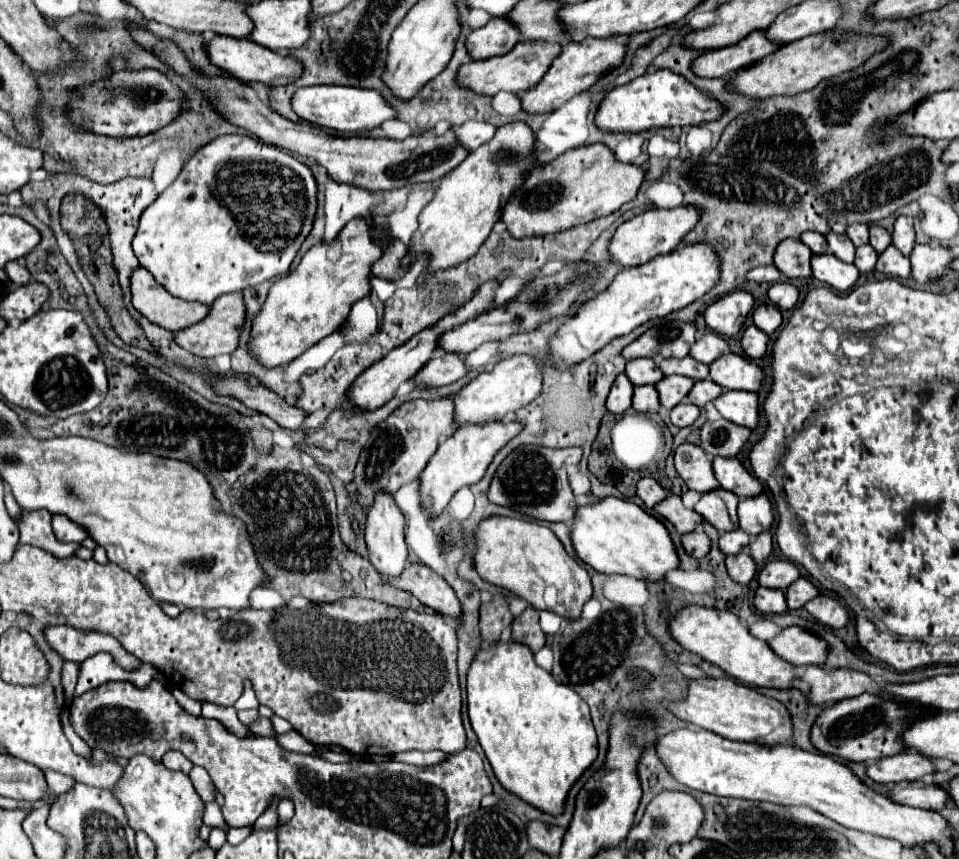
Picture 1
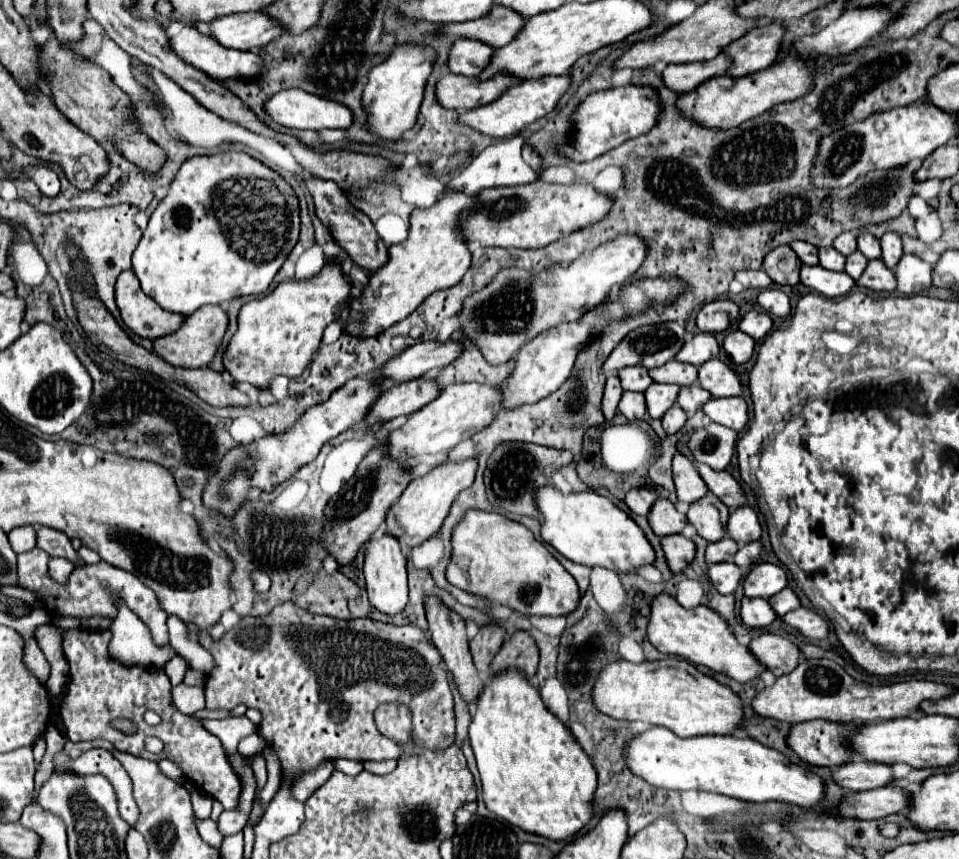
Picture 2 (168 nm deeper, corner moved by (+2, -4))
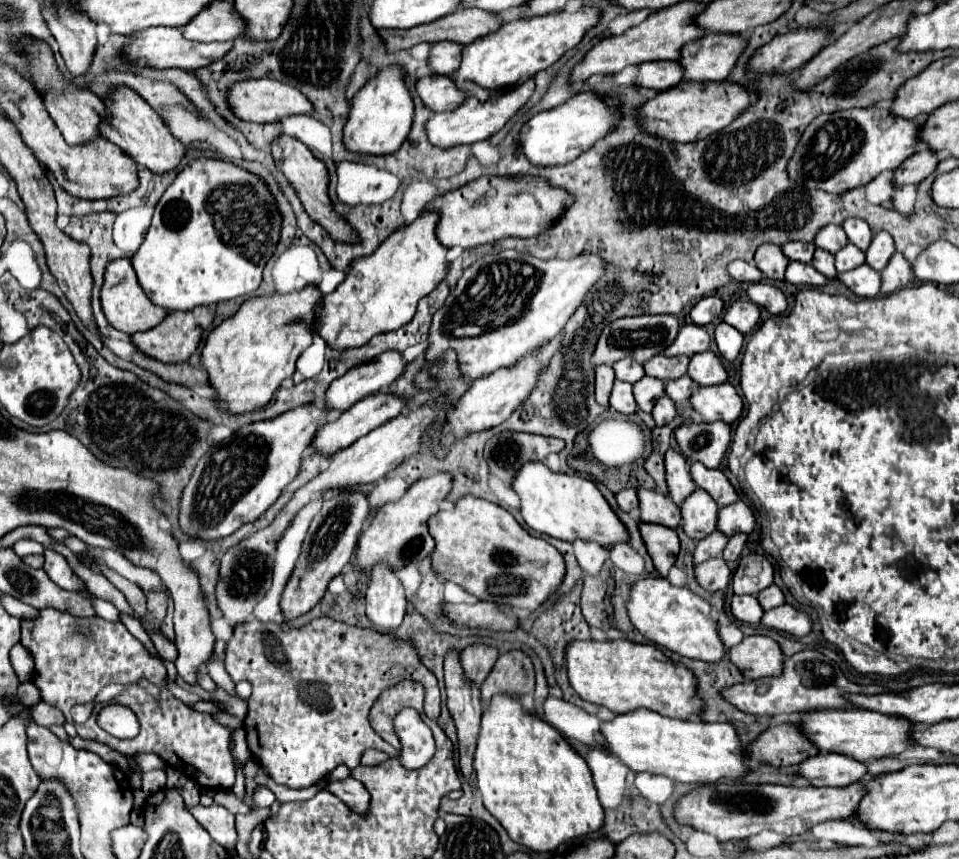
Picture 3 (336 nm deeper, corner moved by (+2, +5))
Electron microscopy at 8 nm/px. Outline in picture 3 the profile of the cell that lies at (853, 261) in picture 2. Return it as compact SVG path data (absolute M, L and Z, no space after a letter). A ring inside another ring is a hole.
M847 244L845 248L841 248L837 254L835 254L835 268L837 272L847 272L847 270L853 270L857 266L861 266L865 262L865 252L855 248L855 244Z

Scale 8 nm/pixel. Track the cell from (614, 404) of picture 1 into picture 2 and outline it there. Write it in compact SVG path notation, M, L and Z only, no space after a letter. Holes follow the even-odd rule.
M609 375L607 383L605 383L605 393L603 393L603 415L605 419L613 419L617 413L617 403L621 399L621 381L617 375Z

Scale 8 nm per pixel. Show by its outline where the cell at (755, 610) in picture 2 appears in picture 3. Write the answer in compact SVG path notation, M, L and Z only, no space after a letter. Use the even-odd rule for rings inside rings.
M733 596L731 612L739 622L759 624L763 618L763 608L755 596Z

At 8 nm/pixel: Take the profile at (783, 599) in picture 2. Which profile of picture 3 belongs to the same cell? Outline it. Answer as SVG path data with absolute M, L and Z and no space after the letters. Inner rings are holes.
M771 584L769 588L759 592L757 600L763 604L763 610L771 610L771 608L777 608L777 606L785 604L785 594L777 584Z

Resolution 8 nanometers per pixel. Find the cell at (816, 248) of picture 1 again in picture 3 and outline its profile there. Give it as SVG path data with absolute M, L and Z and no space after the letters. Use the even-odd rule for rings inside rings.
M787 242L781 246L785 256L789 256L789 260L799 260L799 262L811 262L813 252L815 252L815 244L809 242Z

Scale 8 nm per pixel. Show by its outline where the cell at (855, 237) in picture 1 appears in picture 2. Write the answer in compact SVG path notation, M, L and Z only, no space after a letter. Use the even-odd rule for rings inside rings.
M841 233L841 235L835 237L833 247L835 247L841 255L847 257L847 255L851 255L851 253L857 249L857 239L855 239L853 233Z

